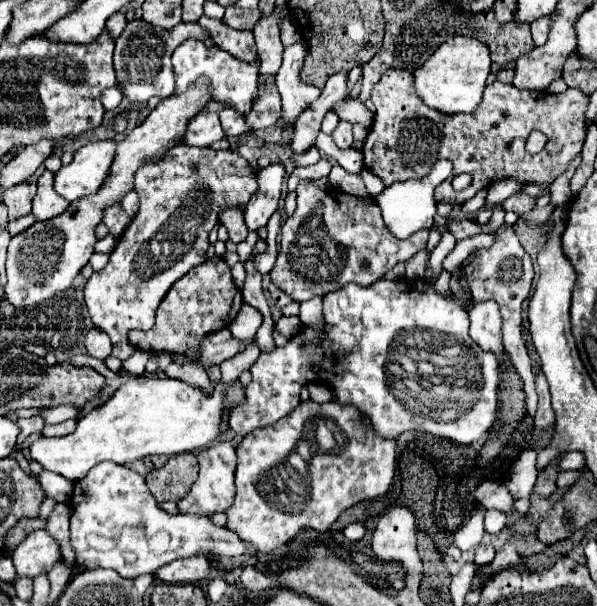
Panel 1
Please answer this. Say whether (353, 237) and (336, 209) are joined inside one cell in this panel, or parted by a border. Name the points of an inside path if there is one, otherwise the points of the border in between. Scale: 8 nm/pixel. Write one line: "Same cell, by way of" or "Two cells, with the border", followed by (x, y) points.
Same cell, by way of (342, 226)

